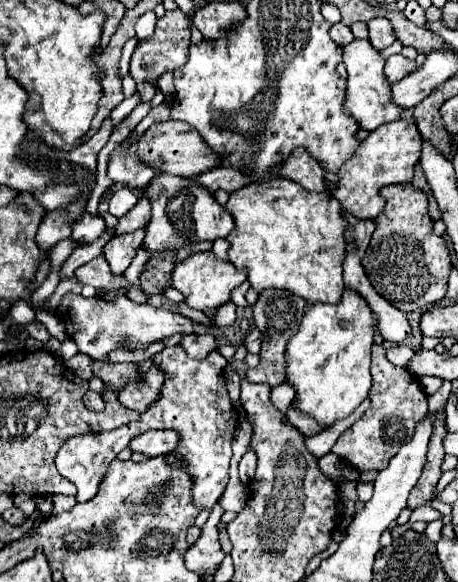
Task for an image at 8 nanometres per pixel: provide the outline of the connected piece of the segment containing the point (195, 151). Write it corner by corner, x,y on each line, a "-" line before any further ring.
174,120
154,124
146,130
142,138
144,140
140,140
138,144
140,158
146,164
152,164
158,172
170,172
176,176
198,176
212,168
218,168
220,164
220,160
216,160
216,152
212,152
208,144
204,144
202,136
190,124
174,122

